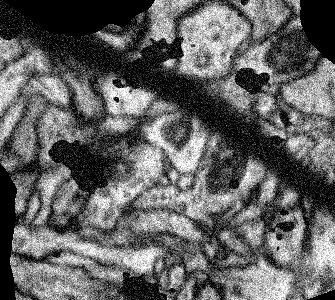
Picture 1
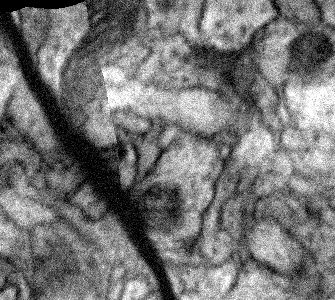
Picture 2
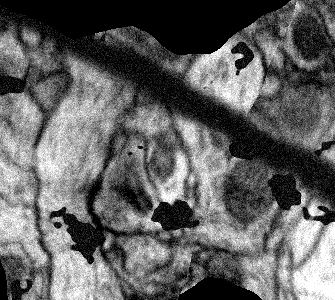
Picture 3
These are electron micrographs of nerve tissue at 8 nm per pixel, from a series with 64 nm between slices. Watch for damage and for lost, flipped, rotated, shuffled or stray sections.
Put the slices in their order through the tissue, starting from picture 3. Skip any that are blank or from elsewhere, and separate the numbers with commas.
3, 2, 1

